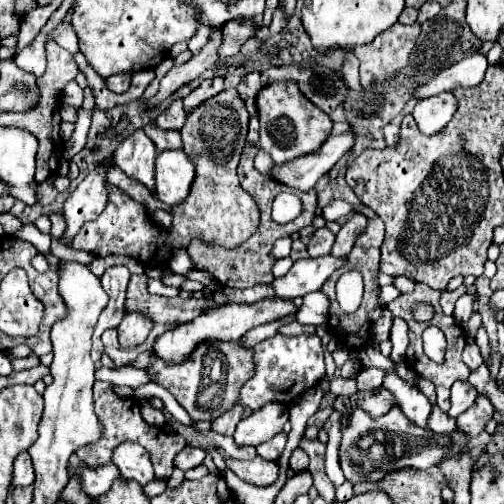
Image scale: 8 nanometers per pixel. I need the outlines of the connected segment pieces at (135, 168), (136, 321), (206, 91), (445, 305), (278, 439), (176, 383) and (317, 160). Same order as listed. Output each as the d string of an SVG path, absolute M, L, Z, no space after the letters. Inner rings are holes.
M136 129L130 137L118 143L114 163L132 179L148 189L154 189L154 155L156 145L148 139L144 129Z
M130 313L122 319L118 331L120 331L120 345L124 349L136 349L142 345L152 329L152 323L142 313Z
M214 77L214 79L206 79L202 81L196 89L192 89L192 93L184 99L184 107L186 113L190 113L194 107L198 107L202 101L210 99L212 95L220 93L224 89L224 77Z
M460 285L460 287L454 289L454 291L444 291L444 293L442 293L440 307L442 307L442 311L444 311L446 315L452 315L452 311L454 311L454 303L456 303L458 297L460 297L464 291L466 291L466 287Z
M282 431L280 435L274 435L270 441L260 443L260 447L256 447L256 449L258 449L258 455L264 457L264 459L278 459L278 457L282 455L282 451L284 451L286 439L288 439L288 437L286 437L286 433Z
M240 341L200 343L200 347L192 351L192 359L186 359L184 363L164 363L162 359L158 359L146 371L154 379L154 383L162 385L176 397L176 401L188 411L194 421L212 421L238 401L238 391L252 377L254 363L252 349L246 349Z
M354 131L330 135L318 151L302 155L300 159L294 159L286 165L274 165L276 179L278 179L278 173L282 173L280 181L284 185L288 185L296 191L312 191L316 181L322 175L326 175L348 149L352 149L354 141L356 141Z

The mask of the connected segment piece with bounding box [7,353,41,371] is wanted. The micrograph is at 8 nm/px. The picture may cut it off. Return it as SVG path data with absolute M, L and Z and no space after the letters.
M34 353L30 354L26 358L21 358L21 359L19 359L19 358L12 359L9 356L7 356L7 357L8 357L8 359L10 359L10 362L12 363L14 371L31 369L41 363L39 357L36 356Z

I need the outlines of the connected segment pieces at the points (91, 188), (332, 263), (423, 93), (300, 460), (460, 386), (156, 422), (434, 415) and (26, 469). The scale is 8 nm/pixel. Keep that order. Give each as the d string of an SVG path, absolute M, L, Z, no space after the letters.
M96 167L94 171L88 173L88 177L66 197L64 201L64 221L66 221L66 231L60 237L60 243L70 245L70 241L74 239L74 235L80 231L80 227L86 221L96 219L108 201L108 191L104 187L106 183L106 175L100 167Z
M324 255L316 259L314 257L298 259L284 277L272 281L272 287L276 295L284 299L304 297L310 291L318 291L332 277L334 271L344 267L346 261L348 261L346 257L336 259L334 255Z
M484 55L464 57L460 63L454 63L452 67L440 71L428 83L414 87L412 97L414 99L426 99L426 97L438 95L442 91L454 91L460 87L476 87L484 77L486 67L488 67L488 61Z
M300 447L292 453L290 457L290 467L294 471L302 471L302 469L308 469L308 455L304 451L300 451Z
M456 381L452 385L452 407L450 407L448 415L460 417L468 407L472 407L476 397L478 397L478 393L468 381Z
M147 400L141 402L140 411L143 419L150 425L163 427L166 423L163 412L159 409L153 408Z
M434 405L428 417L428 427L436 433L452 433L456 429L456 419L448 419L448 415L438 405Z
M22 451L16 459L14 459L14 485L32 485L34 483L34 467L30 461L28 451Z

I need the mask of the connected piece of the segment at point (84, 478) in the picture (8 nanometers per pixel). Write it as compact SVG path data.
M108 463L98 469L90 469L90 467L76 469L76 475L80 477L82 487L90 497L92 495L100 497L100 495L104 495L104 491L108 491L108 487L112 487L116 477L120 477L120 469L114 463Z

